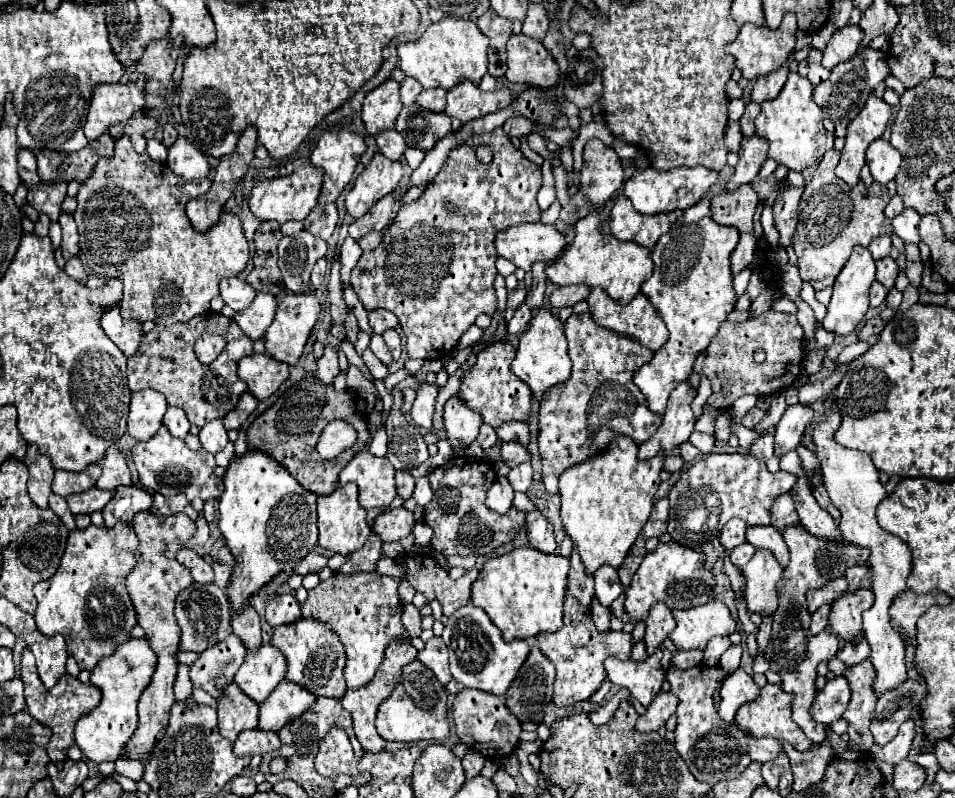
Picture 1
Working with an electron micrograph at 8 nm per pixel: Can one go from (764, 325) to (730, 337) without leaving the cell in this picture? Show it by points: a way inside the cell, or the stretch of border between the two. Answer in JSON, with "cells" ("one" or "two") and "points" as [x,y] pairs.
{"cells":"one","points":[[734,333]]}

